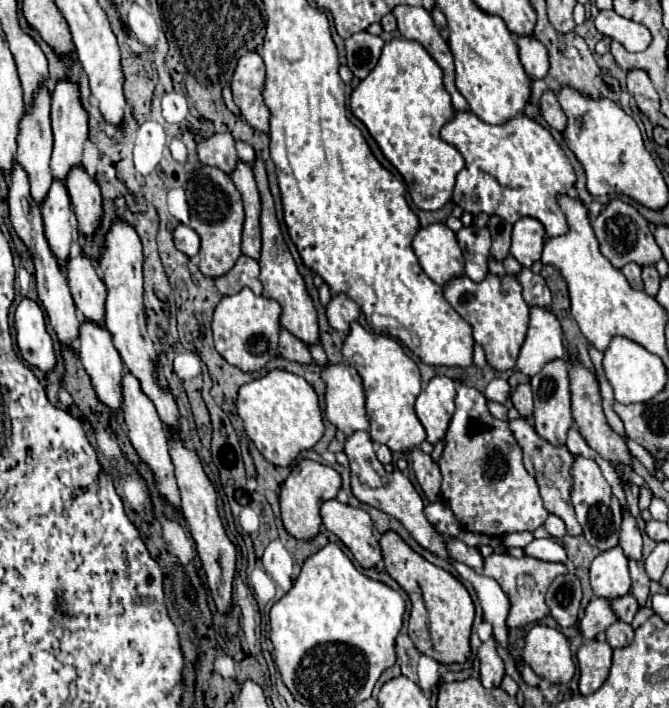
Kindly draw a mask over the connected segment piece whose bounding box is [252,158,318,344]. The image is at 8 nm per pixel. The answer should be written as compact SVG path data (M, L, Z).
M260 158L254 160L254 176L256 176L256 184L260 190L260 200L262 200L262 216L260 216L260 226L262 226L262 254L260 254L260 282L264 286L264 296L274 298L280 306L282 306L282 314L280 314L280 326L286 328L290 334L294 334L296 338L300 338L304 344L314 344L318 342L318 316L316 316L316 308L312 304L312 298L306 292L304 280L298 274L296 262L288 250L288 246L284 244L282 232L280 232L280 224L276 220L276 210L274 210L274 200L268 188L268 178L266 178L266 168L264 162Z

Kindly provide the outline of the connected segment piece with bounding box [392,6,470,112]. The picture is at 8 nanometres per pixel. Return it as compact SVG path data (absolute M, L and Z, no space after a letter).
M396 6L392 10L392 14L398 20L398 30L402 32L402 36L408 38L408 40L420 42L426 48L426 52L442 68L444 86L452 96L454 110L456 112L468 112L470 110L468 102L464 100L464 96L454 86L454 58L452 58L452 52L450 52L448 44L442 40L438 28L434 26L430 12L424 10L424 8L416 8L416 6Z

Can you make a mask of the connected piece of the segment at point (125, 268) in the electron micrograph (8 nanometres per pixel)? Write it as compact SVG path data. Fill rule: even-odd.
M116 220L110 232L106 234L106 246L100 260L100 270L104 276L104 284L108 288L104 326L112 334L114 348L124 360L128 372L132 372L132 376L138 378L142 392L154 402L162 424L166 428L180 428L182 414L178 410L176 398L172 396L172 392L160 392L160 388L156 388L156 378L152 376L152 368L156 368L158 352L146 332L146 314L142 306L142 242L136 230L122 220Z

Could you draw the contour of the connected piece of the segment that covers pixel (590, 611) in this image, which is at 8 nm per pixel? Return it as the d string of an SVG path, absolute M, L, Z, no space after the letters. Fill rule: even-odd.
M592 598L592 602L586 606L586 614L580 622L580 632L584 638L594 638L598 632L604 632L608 626L616 622L616 614L610 608L610 600L604 598Z

